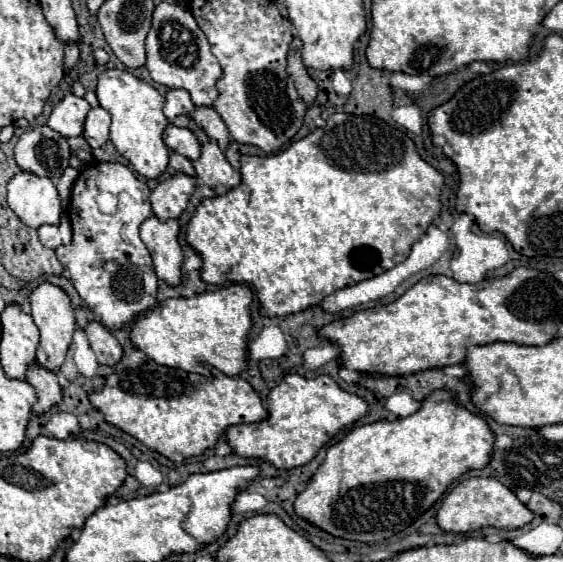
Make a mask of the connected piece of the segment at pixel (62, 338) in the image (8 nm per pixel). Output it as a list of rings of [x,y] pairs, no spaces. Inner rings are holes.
[[[45,282],[31,292],[29,302],[31,302],[31,316],[41,334],[41,342],[37,348],[37,364],[41,368],[57,372],[61,368],[61,364],[65,362],[65,354],[67,354],[67,348],[69,348],[73,332],[75,332],[75,316],[73,316],[71,300],[61,288]]]

